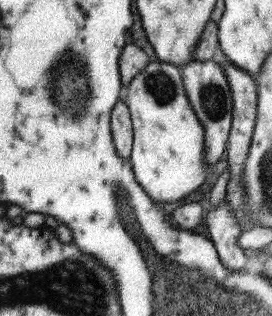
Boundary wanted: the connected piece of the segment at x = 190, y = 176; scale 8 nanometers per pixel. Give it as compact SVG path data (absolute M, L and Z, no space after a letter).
M163 62L148 63L122 91L132 124L128 158L137 184L156 203L175 202L191 194L209 172L204 157L203 129L182 87L178 67Z

